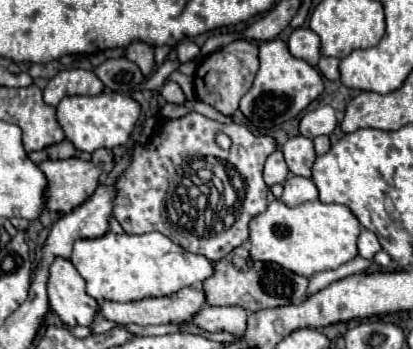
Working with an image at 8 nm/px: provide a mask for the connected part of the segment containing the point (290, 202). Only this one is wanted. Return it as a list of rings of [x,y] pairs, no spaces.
[[[290,176],[284,182],[284,194],[280,198],[280,202],[284,202],[286,206],[298,206],[302,202],[310,202],[318,198],[318,190],[314,186],[314,182],[310,178],[300,178],[300,176]]]

